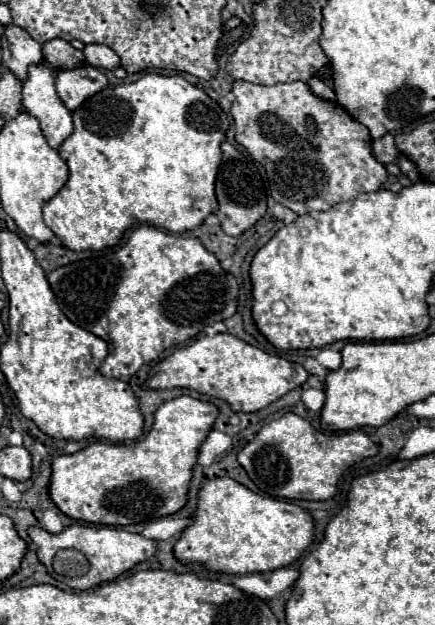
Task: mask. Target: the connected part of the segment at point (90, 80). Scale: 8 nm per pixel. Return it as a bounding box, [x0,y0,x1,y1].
[56,65,108,111]

